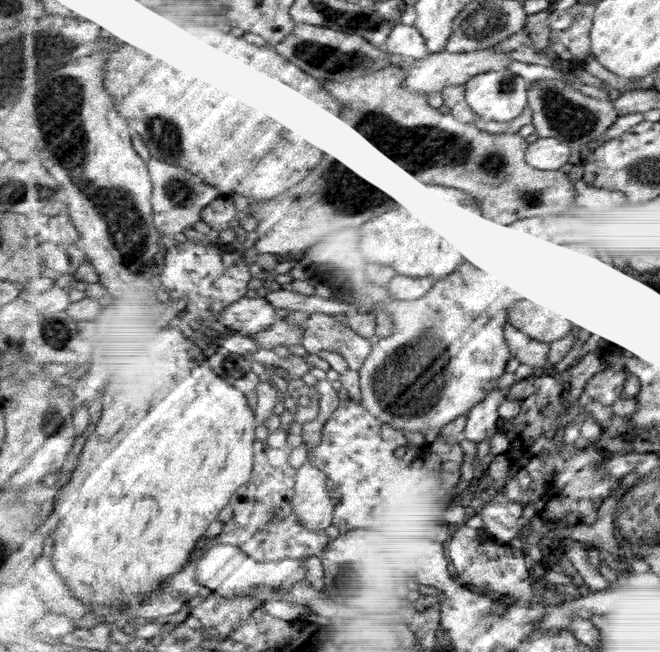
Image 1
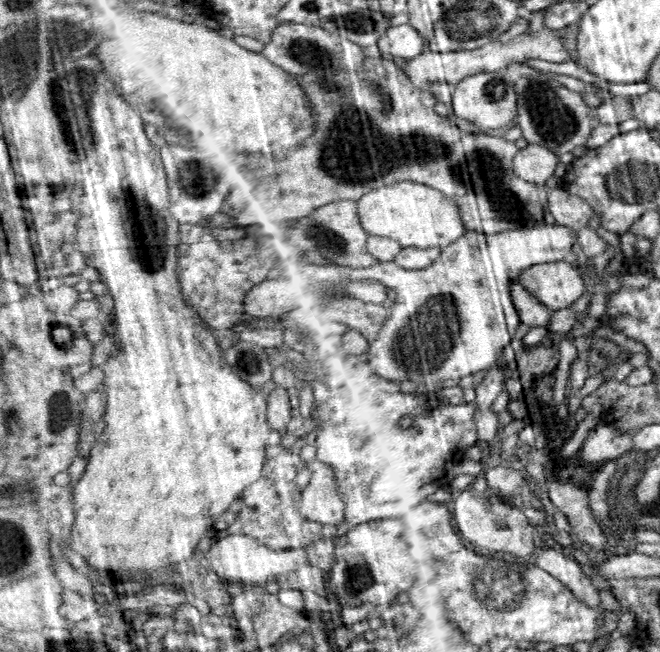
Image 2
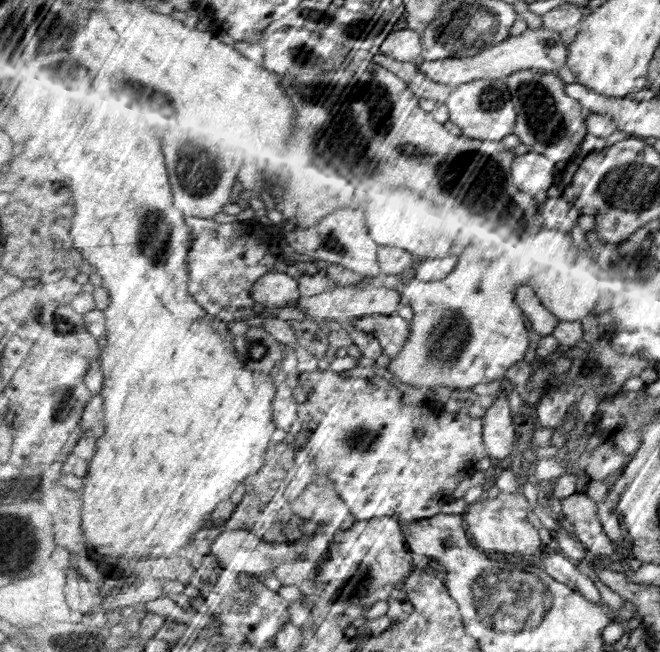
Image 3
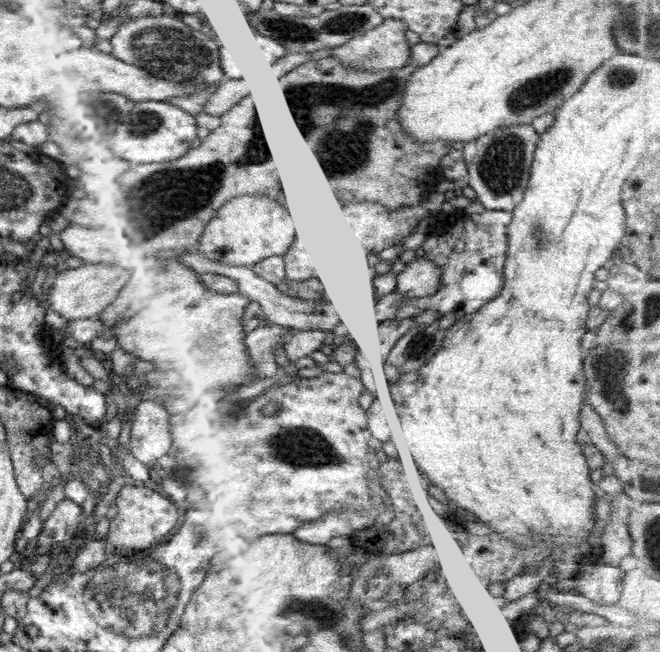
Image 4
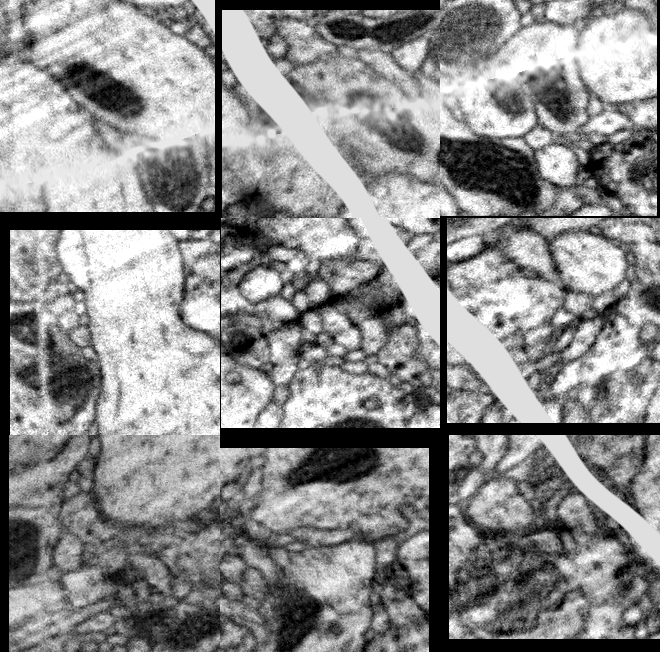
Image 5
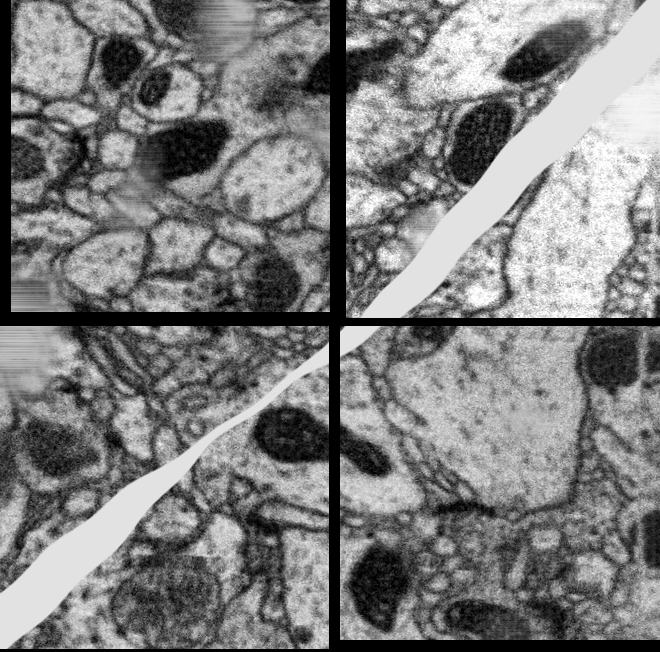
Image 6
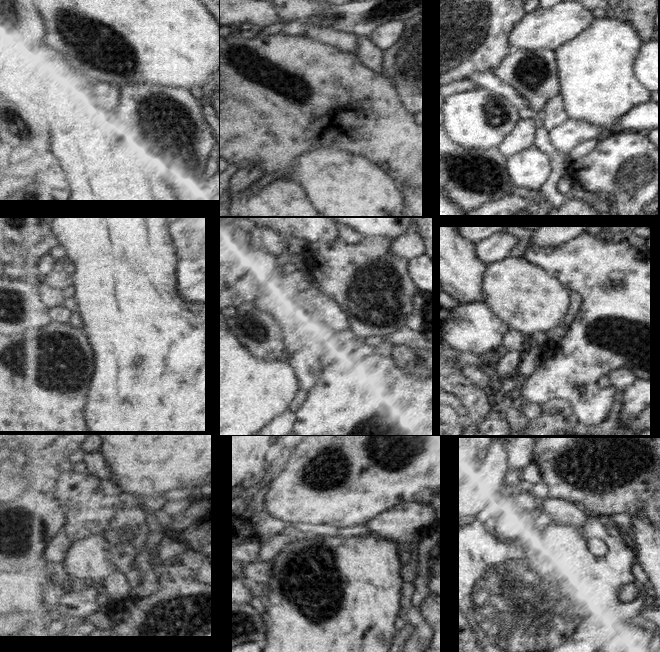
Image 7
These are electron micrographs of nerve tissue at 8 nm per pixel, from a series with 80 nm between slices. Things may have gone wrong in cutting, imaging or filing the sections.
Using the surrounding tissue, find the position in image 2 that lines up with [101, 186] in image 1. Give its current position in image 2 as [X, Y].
[115, 179]

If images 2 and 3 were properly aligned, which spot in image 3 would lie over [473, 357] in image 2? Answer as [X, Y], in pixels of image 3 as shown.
[486, 369]

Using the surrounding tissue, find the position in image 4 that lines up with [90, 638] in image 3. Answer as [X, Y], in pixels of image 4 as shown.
[597, 636]

